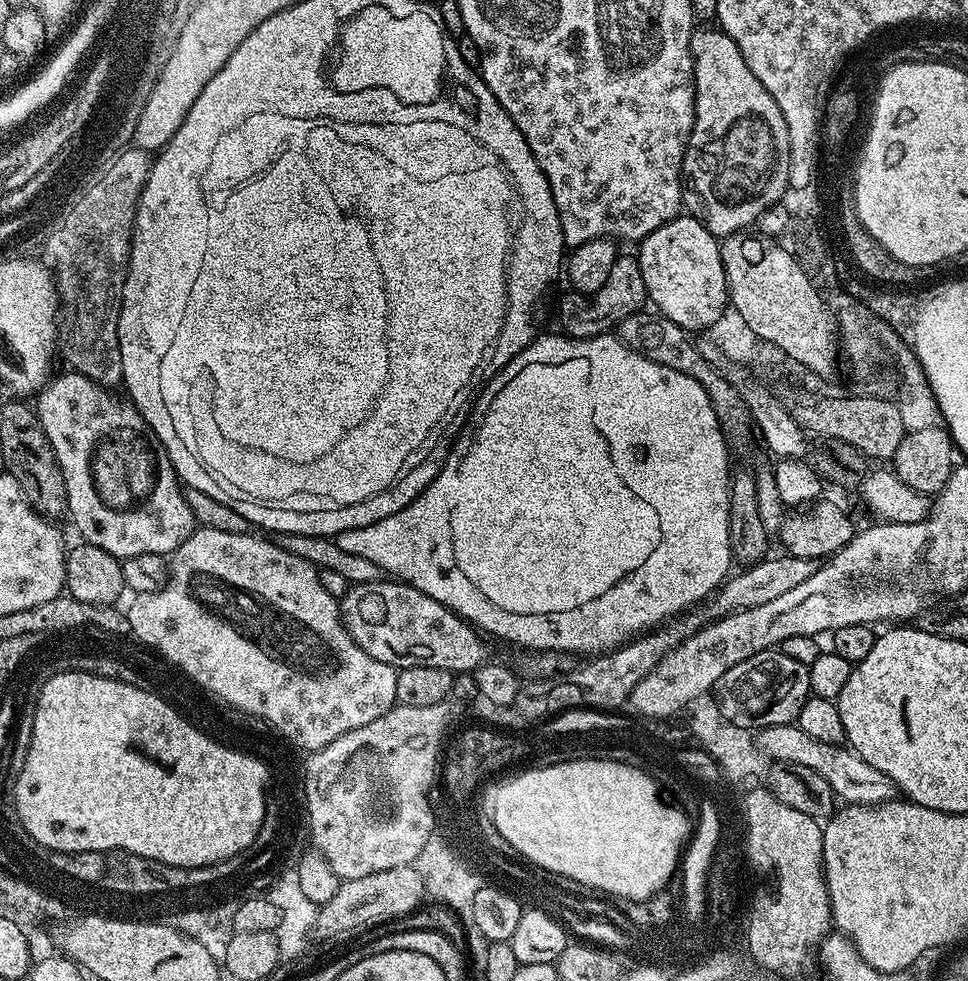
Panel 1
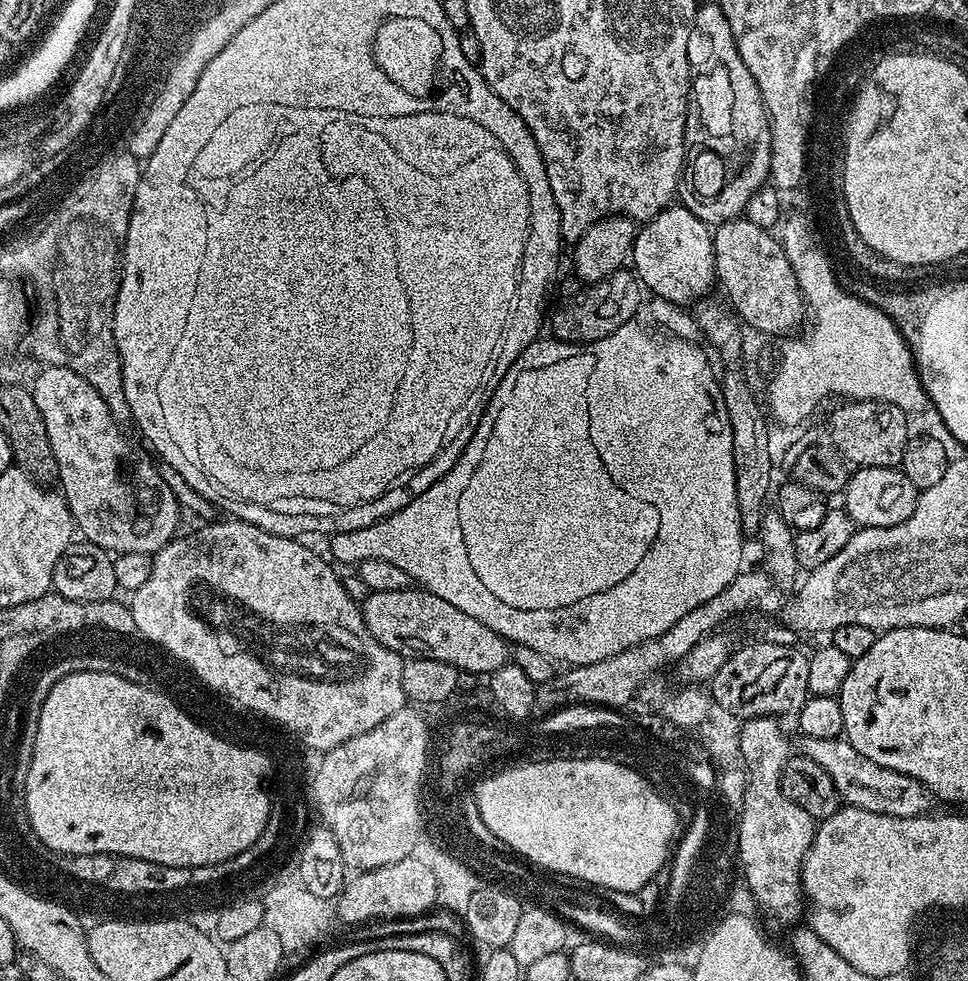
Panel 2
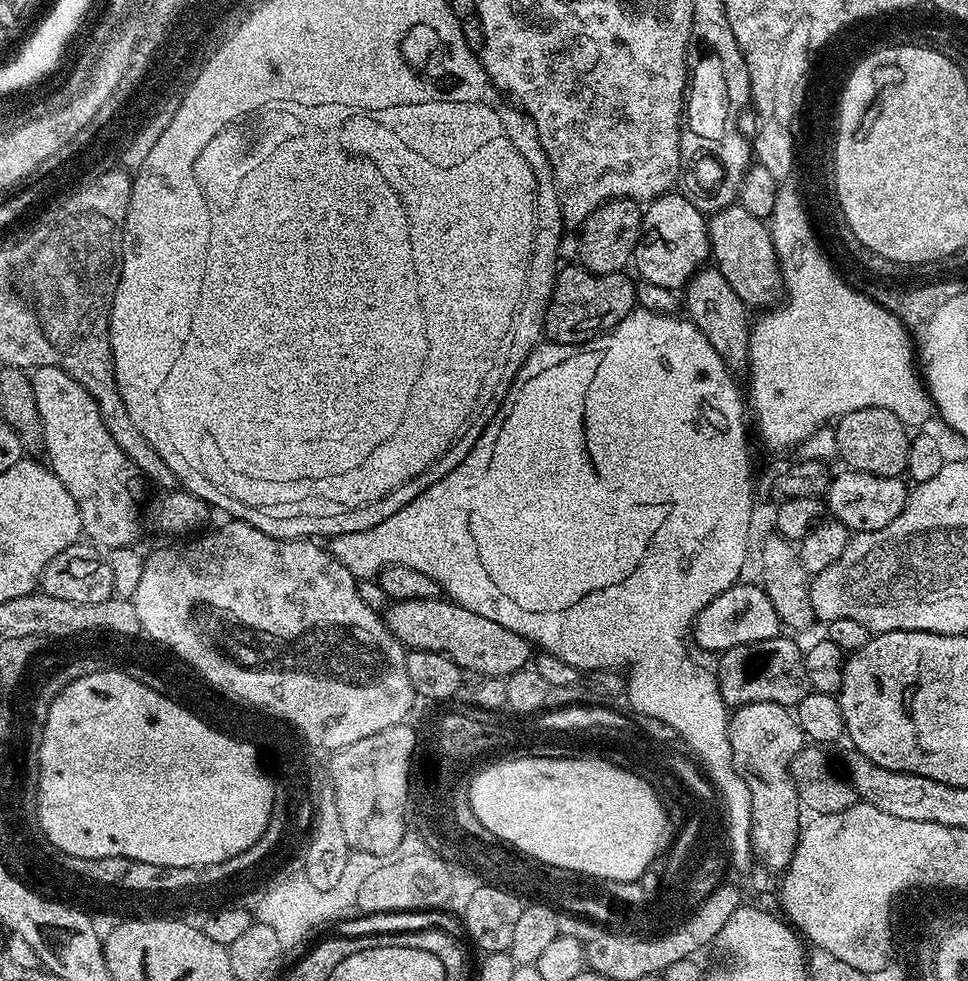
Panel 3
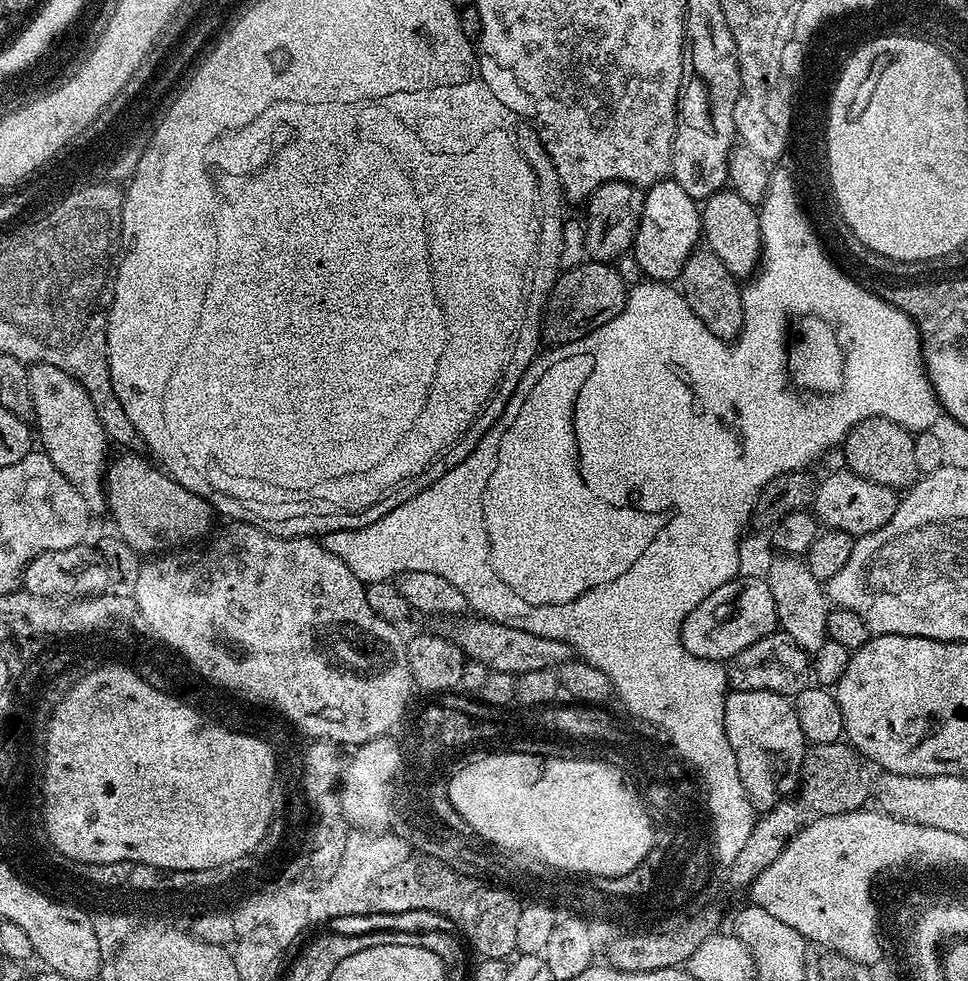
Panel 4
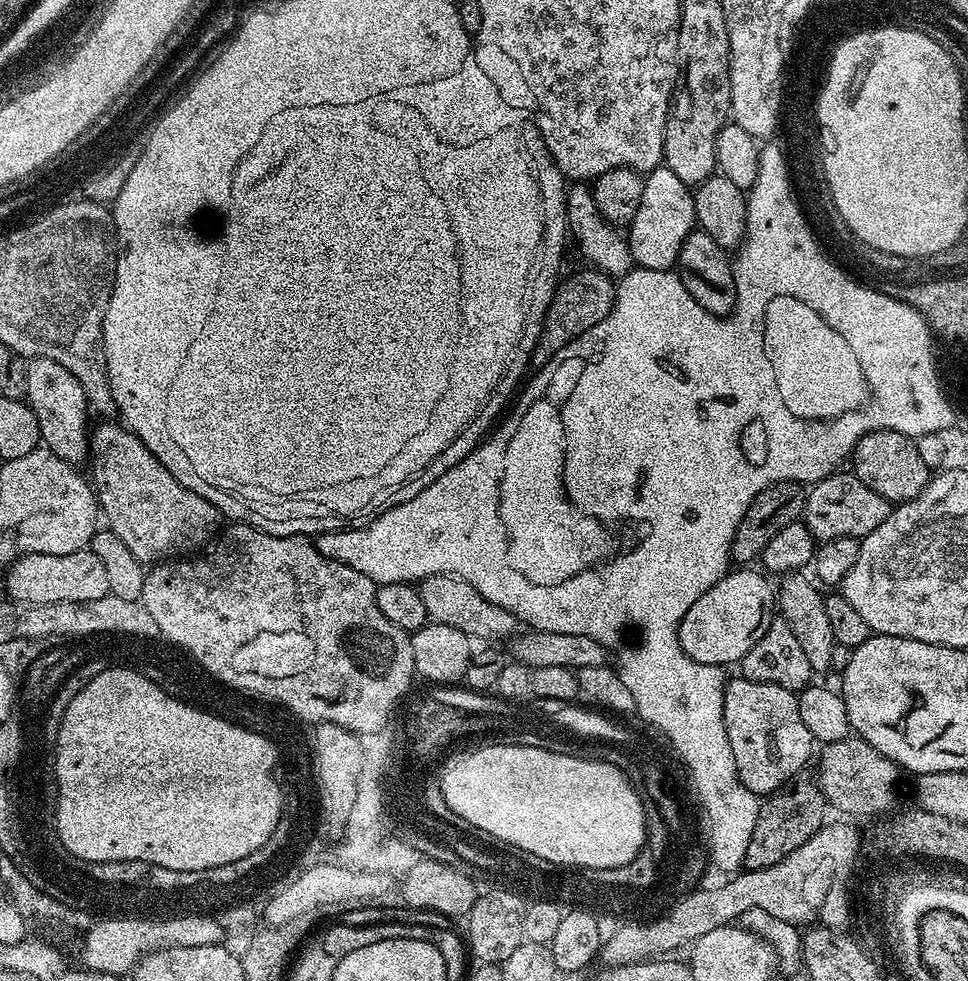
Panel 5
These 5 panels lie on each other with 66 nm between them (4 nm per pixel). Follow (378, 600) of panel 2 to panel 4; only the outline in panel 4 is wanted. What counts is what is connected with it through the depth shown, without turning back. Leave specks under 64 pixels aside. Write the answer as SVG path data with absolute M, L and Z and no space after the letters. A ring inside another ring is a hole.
M464 619L455 621L455 644L464 651L468 660L477 660L493 672L505 672L518 678L523 672L530 670L554 670L560 664L573 659L572 648L566 646L566 642L558 642L556 638L542 638L542 634L530 634L526 630L518 630L514 626L506 626L493 620Z

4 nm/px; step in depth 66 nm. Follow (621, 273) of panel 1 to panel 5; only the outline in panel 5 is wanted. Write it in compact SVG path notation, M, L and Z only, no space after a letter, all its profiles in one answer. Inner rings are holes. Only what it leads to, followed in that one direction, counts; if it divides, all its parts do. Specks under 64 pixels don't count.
M599 270L588 271L590 272L576 272L573 276L565 275L559 281L553 300L545 312L541 333L538 334L537 344L532 352L533 365L544 365L554 353L566 347L586 330L590 330L590 326L598 326L598 322L602 322L602 318L610 314L616 302L616 284L613 277Z

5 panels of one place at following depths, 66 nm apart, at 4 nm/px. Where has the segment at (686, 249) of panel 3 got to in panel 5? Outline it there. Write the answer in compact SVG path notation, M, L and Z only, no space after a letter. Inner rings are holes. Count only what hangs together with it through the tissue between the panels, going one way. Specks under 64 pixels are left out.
M666 166L653 168L644 176L638 210L626 228L633 265L650 270L675 269L683 243L696 227L696 197L693 189L682 182L674 170Z

